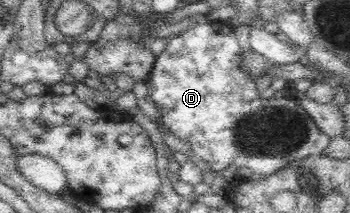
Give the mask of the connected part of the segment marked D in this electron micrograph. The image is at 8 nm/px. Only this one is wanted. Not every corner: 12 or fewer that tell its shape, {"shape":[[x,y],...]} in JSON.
{"shape":[[229,23],[170,40],[147,80],[215,171],[266,180],[331,138],[261,95]]}

